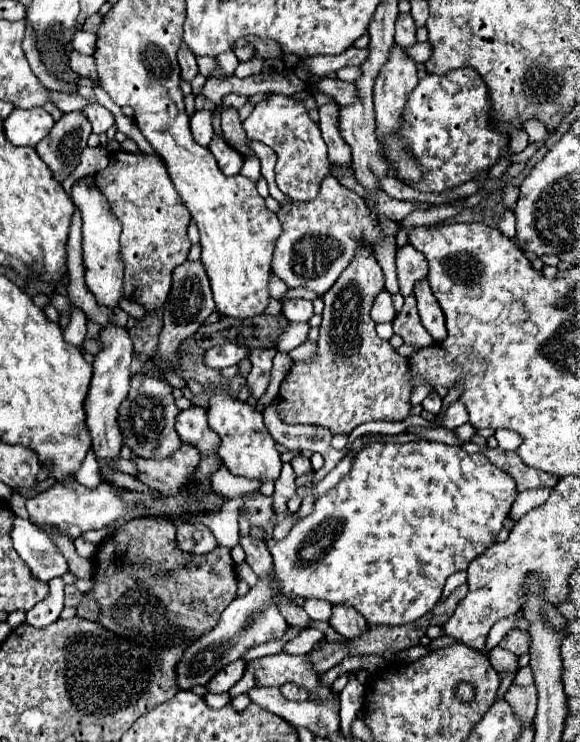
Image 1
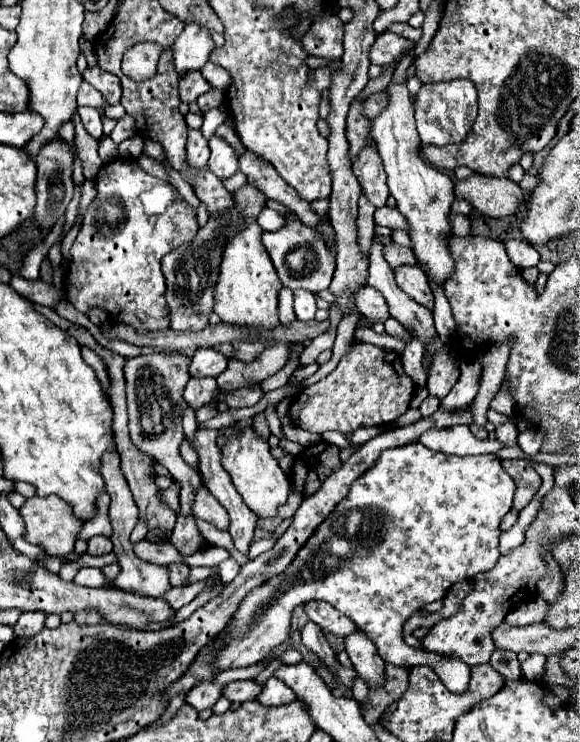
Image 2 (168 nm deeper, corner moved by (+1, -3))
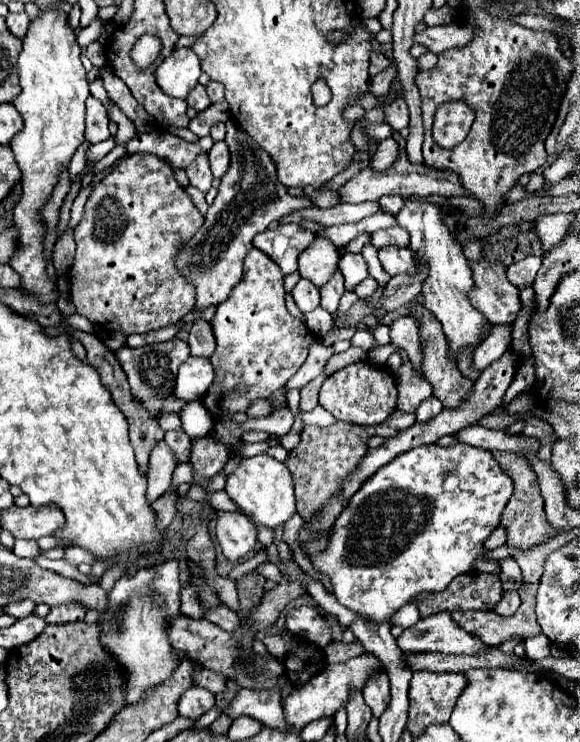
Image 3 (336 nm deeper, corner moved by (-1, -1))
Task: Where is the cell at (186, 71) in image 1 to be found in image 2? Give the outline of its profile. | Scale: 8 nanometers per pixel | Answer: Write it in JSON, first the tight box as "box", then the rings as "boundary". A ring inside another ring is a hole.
{"box":[180,70,212,102],"boundary":[[[190,70],[180,78],[180,100],[184,102],[194,102],[200,94],[212,90],[212,86],[202,78],[198,70]]]}

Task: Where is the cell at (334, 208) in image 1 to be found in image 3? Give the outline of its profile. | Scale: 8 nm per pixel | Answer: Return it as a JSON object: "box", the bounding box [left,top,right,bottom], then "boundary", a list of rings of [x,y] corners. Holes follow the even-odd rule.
{"box":[252,224,316,274],"boundary":[[[286,224],[278,226],[276,230],[260,232],[252,244],[272,258],[284,274],[290,274],[298,270],[298,254],[306,250],[314,238],[316,234],[302,228],[300,224]]]}

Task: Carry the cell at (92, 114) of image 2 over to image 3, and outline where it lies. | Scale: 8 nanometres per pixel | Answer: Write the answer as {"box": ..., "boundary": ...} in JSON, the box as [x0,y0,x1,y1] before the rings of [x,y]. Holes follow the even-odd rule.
{"box":[86,96,110,144],"boundary":[[[88,96],[86,100],[86,140],[90,144],[102,142],[110,138],[110,130],[108,130],[108,114],[106,108],[100,100],[96,100],[94,96]]]}

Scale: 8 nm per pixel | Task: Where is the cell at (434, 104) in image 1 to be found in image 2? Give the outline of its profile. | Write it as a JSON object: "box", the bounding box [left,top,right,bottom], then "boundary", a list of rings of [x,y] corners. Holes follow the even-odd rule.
{"box":[416,78,478,146],"boundary":[[[458,78],[450,82],[438,82],[438,84],[424,84],[416,96],[416,126],[418,134],[424,146],[448,146],[454,142],[462,142],[478,112],[478,92],[472,80]]]}

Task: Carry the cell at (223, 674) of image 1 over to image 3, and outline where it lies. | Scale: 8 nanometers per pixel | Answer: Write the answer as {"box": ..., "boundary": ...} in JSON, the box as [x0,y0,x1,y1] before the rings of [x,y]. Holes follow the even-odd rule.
{"box":[178,686,214,720],"boundary":[[[192,686],[180,696],[178,714],[184,718],[190,718],[190,720],[198,720],[212,706],[214,706],[214,694],[200,686]]]}

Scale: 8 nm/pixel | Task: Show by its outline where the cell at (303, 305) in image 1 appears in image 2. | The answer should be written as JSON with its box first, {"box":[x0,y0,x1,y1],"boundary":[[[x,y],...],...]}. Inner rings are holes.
{"box":[294,290,316,322],"boundary":[[[294,290],[294,312],[296,312],[296,320],[302,320],[302,322],[312,320],[316,312],[314,294],[306,290]]]}

